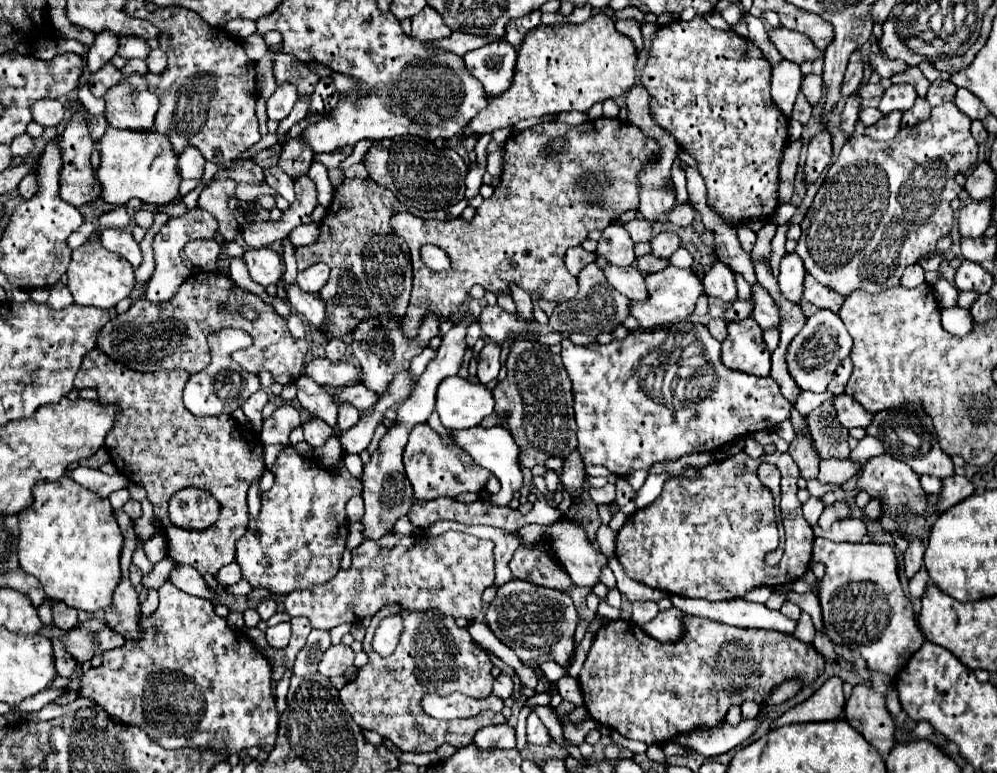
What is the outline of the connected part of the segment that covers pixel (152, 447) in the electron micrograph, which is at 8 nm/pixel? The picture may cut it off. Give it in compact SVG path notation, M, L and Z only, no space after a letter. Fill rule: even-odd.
M93 349L85 357L85 363L81 363L75 387L95 387L101 403L119 405L121 411L117 413L113 429L107 433L105 449L121 475L145 487L147 499L161 519L167 555L177 565L195 567L201 575L217 575L223 565L235 561L235 543L247 533L247 491L249 485L259 481L265 473L263 443L249 427L239 425L231 415L195 417L181 399L187 379L189 375L185 371L145 375ZM185 487L201 487L219 501L221 515L215 525L203 531L183 531L169 521L169 499Z

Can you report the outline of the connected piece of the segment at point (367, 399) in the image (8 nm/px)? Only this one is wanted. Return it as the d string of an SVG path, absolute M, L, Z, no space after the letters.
M355 383L355 385L349 385L349 387L345 387L345 389L341 389L339 391L339 395L335 395L333 397L335 399L335 403L339 405L339 403L351 403L351 405L355 405L359 411L365 411L365 409L371 409L381 397L375 393L375 391L371 391L371 389L367 389L363 383Z

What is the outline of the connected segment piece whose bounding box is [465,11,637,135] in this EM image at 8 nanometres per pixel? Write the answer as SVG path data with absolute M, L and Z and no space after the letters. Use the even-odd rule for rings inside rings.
M595 13L585 23L539 25L523 39L517 53L517 71L513 87L489 105L467 127L467 135L491 133L501 127L513 127L521 119L555 115L561 111L587 111L605 99L617 99L635 85L637 49L633 41L621 35L609 15Z

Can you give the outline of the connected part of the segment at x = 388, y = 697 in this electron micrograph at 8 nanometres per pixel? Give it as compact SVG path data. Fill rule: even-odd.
M383 607L367 627L367 635L363 639L363 649L369 653L369 663L359 669L357 677L349 681L339 697L345 709L351 713L355 723L363 729L377 731L381 737L393 741L401 751L411 753L427 753L435 751L443 743L453 747L465 747L473 743L473 735L491 723L505 723L505 717L483 711L469 719L455 721L439 721L429 717L419 701L427 691L459 691L473 699L485 699L491 695L491 687L495 677L491 675L491 661L487 653L471 639L467 629L455 625L455 619L447 615L437 615L437 611L401 611L403 631L399 637L397 649L383 657L373 651L371 641L379 623L395 615L397 607Z

